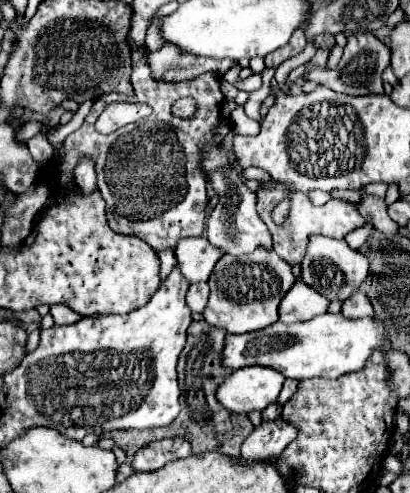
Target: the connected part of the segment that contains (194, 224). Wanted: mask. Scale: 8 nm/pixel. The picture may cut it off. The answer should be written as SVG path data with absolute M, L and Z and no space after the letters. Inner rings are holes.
M127 37L133 57L133 89L135 95L103 95L99 97L83 125L65 139L65 157L63 171L67 177L73 177L73 167L79 161L79 155L89 155L95 159L97 167L97 187L107 203L107 223L113 231L123 235L137 235L147 241L155 251L175 247L179 239L201 235L205 223L205 177L199 169L199 145L219 131L219 107L223 93L219 91L219 79L215 73L203 73L189 81L167 83L151 75L147 63L149 49L145 45L135 47ZM191 97L197 103L197 111L191 119L173 115L173 103ZM113 101L127 103L147 103L153 113L137 123L125 125L111 135L99 135L95 121L101 111Z

